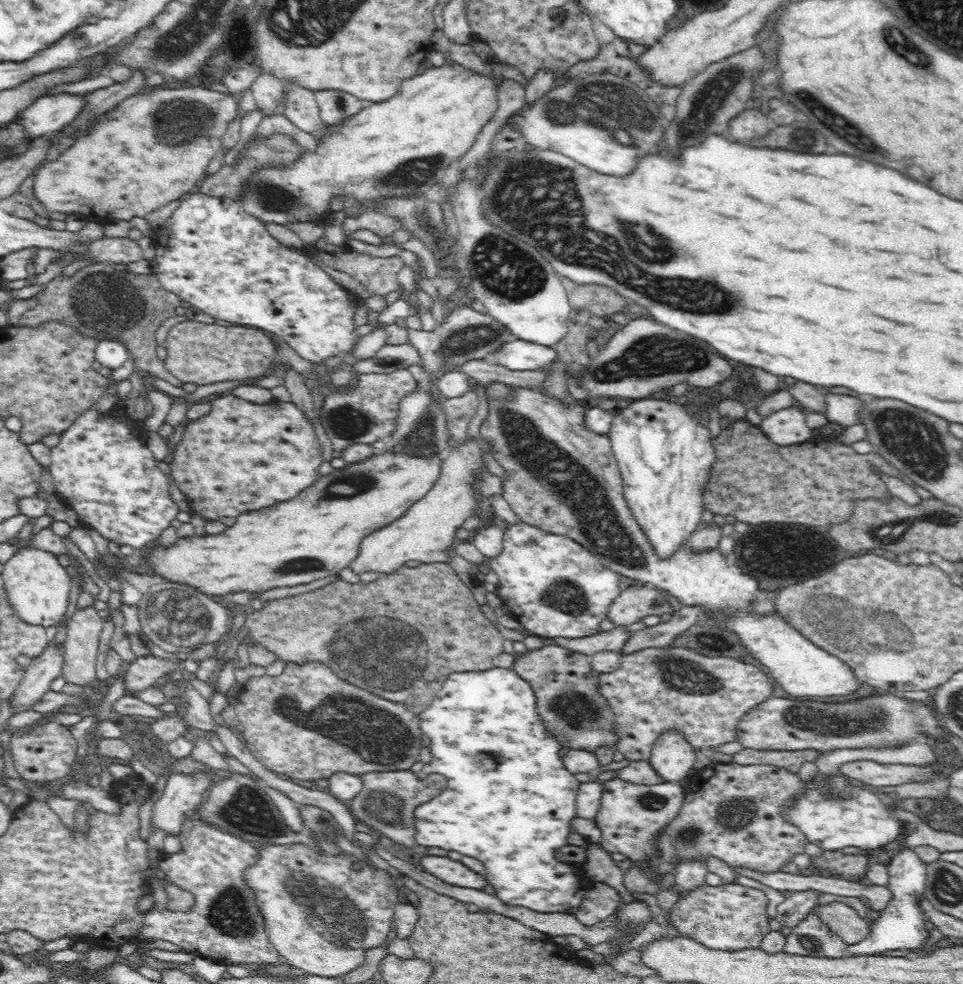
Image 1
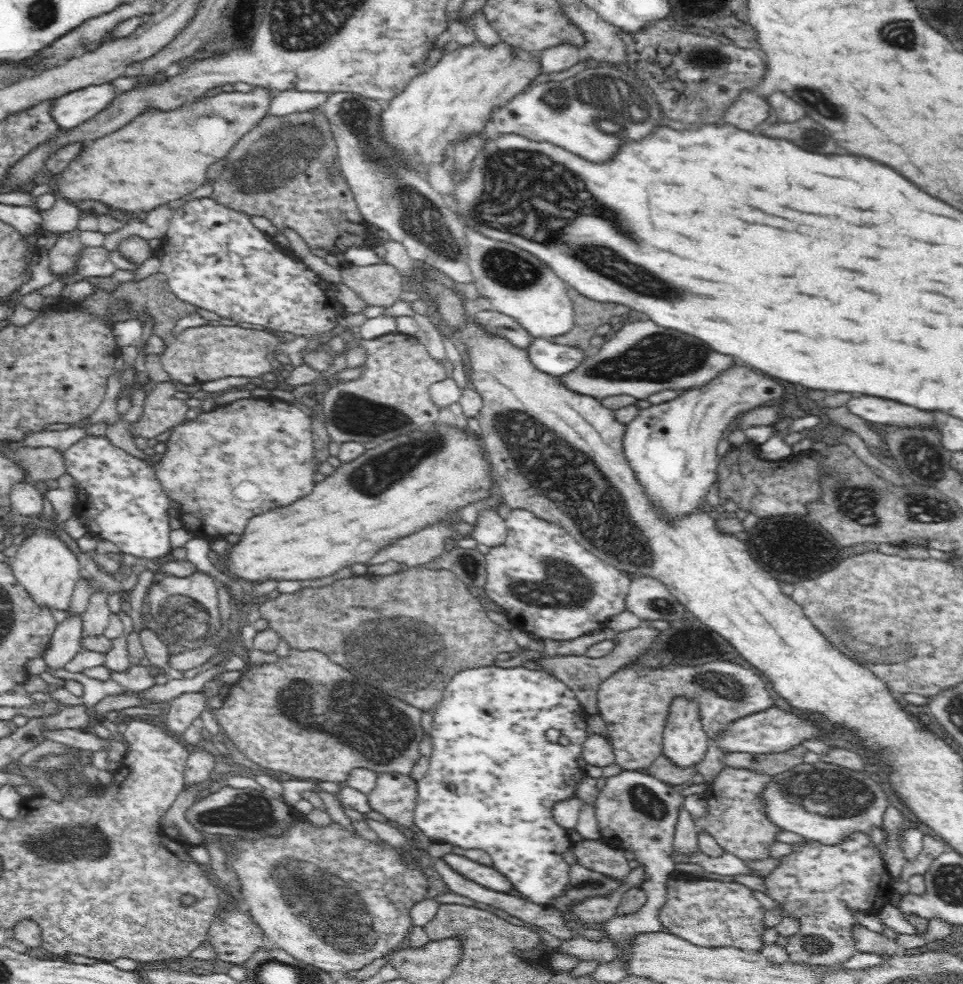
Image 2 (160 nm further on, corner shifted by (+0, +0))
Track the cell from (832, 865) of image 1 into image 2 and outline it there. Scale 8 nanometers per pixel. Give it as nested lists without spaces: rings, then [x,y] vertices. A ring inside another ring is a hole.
[[[855,833],[838,845],[828,846],[805,840],[791,846],[792,852],[780,858],[780,865],[763,878],[765,894],[780,905],[774,909],[775,913],[782,918],[792,917],[798,921],[798,932],[787,938],[785,946],[789,961],[811,967],[840,967],[857,952],[852,931],[860,923],[855,914],[862,912],[878,915],[881,907],[890,905],[892,895],[896,893],[894,877],[887,870],[879,845],[873,845],[868,833]]]

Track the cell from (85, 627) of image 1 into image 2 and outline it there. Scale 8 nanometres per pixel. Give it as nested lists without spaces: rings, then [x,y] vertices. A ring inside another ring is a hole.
[[[98,588],[90,597],[89,605],[81,614],[84,622],[84,636],[102,635],[110,625],[110,607],[108,607],[109,593],[103,588]]]

